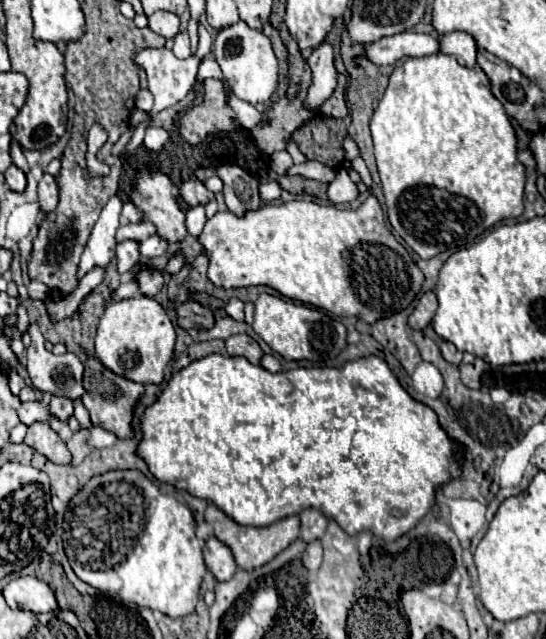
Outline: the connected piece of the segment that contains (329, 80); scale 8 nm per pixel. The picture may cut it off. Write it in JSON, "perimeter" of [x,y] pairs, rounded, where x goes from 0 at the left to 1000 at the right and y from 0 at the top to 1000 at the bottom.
{"perimeter":[[[592,66],[573,78],[573,85],[562,91],[570,113],[573,113],[573,131],[562,144],[562,166],[584,166],[592,163],[614,141],[614,119],[617,110],[610,103],[610,72],[603,66]]]}

